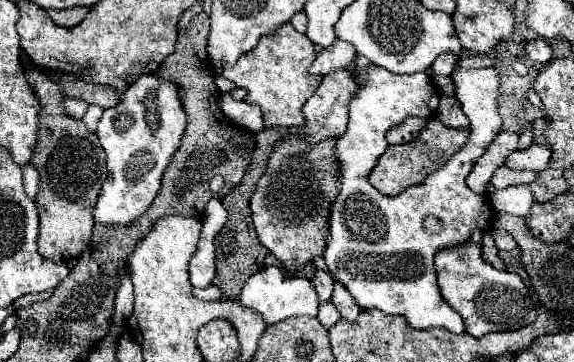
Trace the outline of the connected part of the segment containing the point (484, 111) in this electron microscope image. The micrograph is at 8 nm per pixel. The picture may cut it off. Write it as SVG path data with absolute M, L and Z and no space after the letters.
M365 56L355 58L353 74L359 90L353 102L349 102L347 132L335 144L339 194L329 210L329 236L323 260L331 276L349 290L363 310L377 308L385 314L401 314L415 330L447 328L461 334L463 320L441 298L433 260L437 250L467 242L477 222L489 218L489 198L469 190L465 178L501 128L503 120L497 104L499 76L495 68L454 69L451 77L456 97L471 122L469 142L443 168L427 176L427 180L391 198L383 196L367 180L379 156L389 146L385 132L409 116L433 116L439 96L429 74L393 74L369 64Z

